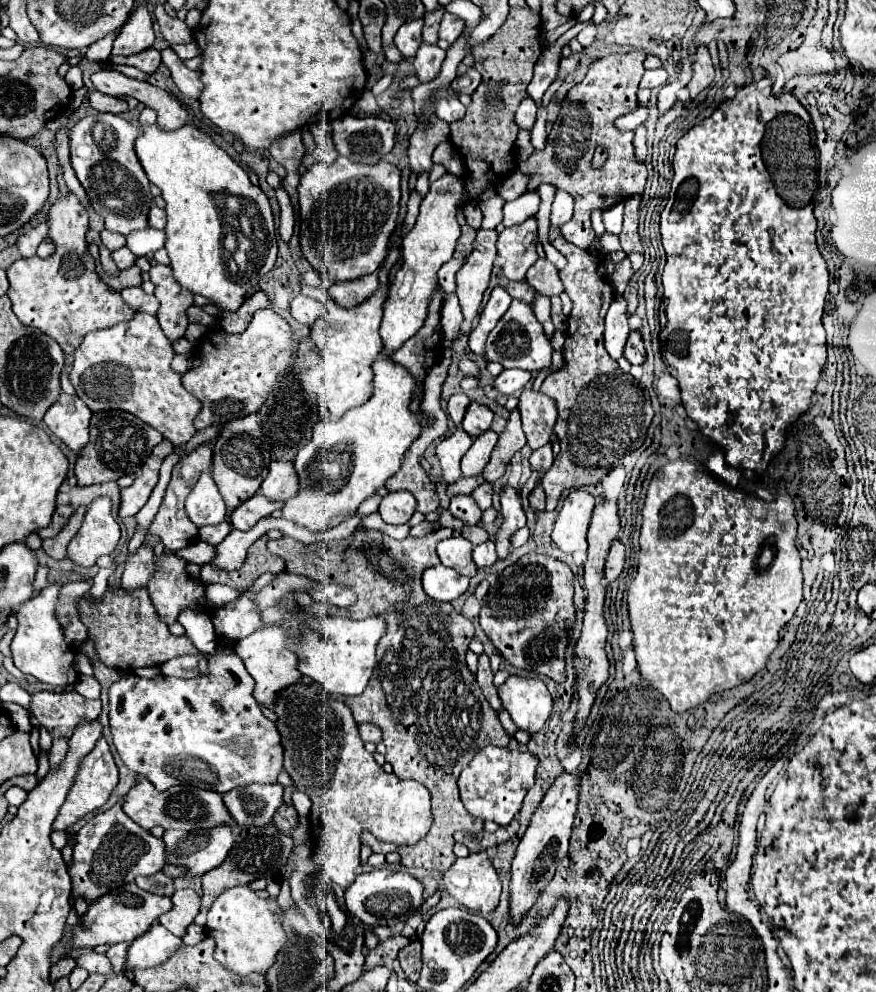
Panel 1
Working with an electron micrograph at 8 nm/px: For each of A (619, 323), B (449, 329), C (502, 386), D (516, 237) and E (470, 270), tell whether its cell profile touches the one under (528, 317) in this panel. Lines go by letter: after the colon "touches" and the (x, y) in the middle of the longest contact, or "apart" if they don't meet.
A: apart
B: apart
C: touches (518, 367)
D: apart
E: apart

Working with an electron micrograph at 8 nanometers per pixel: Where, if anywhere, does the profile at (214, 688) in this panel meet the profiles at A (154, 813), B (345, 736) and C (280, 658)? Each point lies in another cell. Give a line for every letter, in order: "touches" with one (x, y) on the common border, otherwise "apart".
A: touches (179, 784)
B: touches (281, 744)
C: touches (247, 673)

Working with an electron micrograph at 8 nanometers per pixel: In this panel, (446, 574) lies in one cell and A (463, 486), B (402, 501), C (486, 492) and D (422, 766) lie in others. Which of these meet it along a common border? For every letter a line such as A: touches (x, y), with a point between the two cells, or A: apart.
A: apart
B: apart
C: apart
D: touches (425, 591)

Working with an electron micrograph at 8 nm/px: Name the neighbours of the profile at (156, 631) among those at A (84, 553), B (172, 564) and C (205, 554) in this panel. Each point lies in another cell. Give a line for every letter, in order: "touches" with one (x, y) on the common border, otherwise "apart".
A: apart
B: touches (155, 608)
C: apart

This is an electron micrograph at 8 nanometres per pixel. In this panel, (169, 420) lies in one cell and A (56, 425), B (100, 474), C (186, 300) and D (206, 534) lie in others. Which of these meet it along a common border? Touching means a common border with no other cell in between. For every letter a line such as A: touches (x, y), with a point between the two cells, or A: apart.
A: touches (84, 403)
B: touches (135, 417)
C: touches (162, 331)
D: apart

